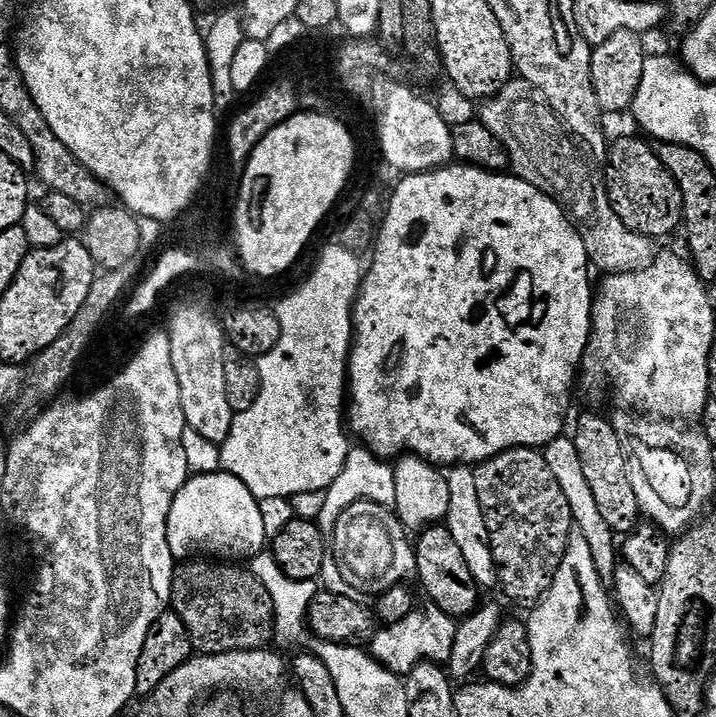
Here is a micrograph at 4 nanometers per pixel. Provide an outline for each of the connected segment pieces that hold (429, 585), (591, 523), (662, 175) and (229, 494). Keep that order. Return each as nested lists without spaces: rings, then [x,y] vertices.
[[[433,526],[424,529],[415,537],[416,575],[424,592],[433,600],[435,607],[453,618],[472,615],[478,607],[476,592],[478,585],[470,574],[470,566],[466,566],[466,558],[462,558],[462,549],[454,542],[454,534],[446,526]]]
[[[562,434],[556,440],[551,440],[543,449],[543,453],[546,466],[554,470],[554,478],[558,478],[558,486],[562,486],[562,494],[566,494],[566,502],[570,502],[570,514],[575,531],[580,532],[582,538],[586,538],[586,546],[590,548],[592,561],[600,572],[601,580],[611,581],[618,567],[618,540],[610,530],[610,526],[606,526],[606,522],[603,521],[594,499],[594,493],[590,491],[590,485],[586,482],[586,474],[582,474],[582,462],[578,459],[575,439],[571,435]]]
[[[620,136],[607,145],[606,161],[608,165],[603,165],[602,180],[608,183],[608,204],[612,207],[612,212],[621,220],[623,227],[629,232],[636,232],[638,235],[649,238],[656,236],[668,236],[672,231],[679,229],[682,224],[684,211],[682,210],[682,194],[666,166],[658,158],[656,148],[648,145],[647,139],[639,140],[636,136]]]
[[[215,471],[205,476],[193,475],[180,487],[180,493],[170,506],[168,545],[173,557],[223,558],[228,562],[244,562],[247,556],[256,556],[263,548],[265,551],[269,532],[264,525],[261,501],[229,472]]]

